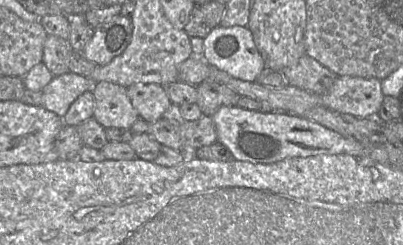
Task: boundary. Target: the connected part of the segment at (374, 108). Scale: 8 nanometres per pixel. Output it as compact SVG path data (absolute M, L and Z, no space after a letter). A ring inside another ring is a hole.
M338 76L333 86L320 96L323 106L354 117L375 117L384 98L380 79L356 76Z

